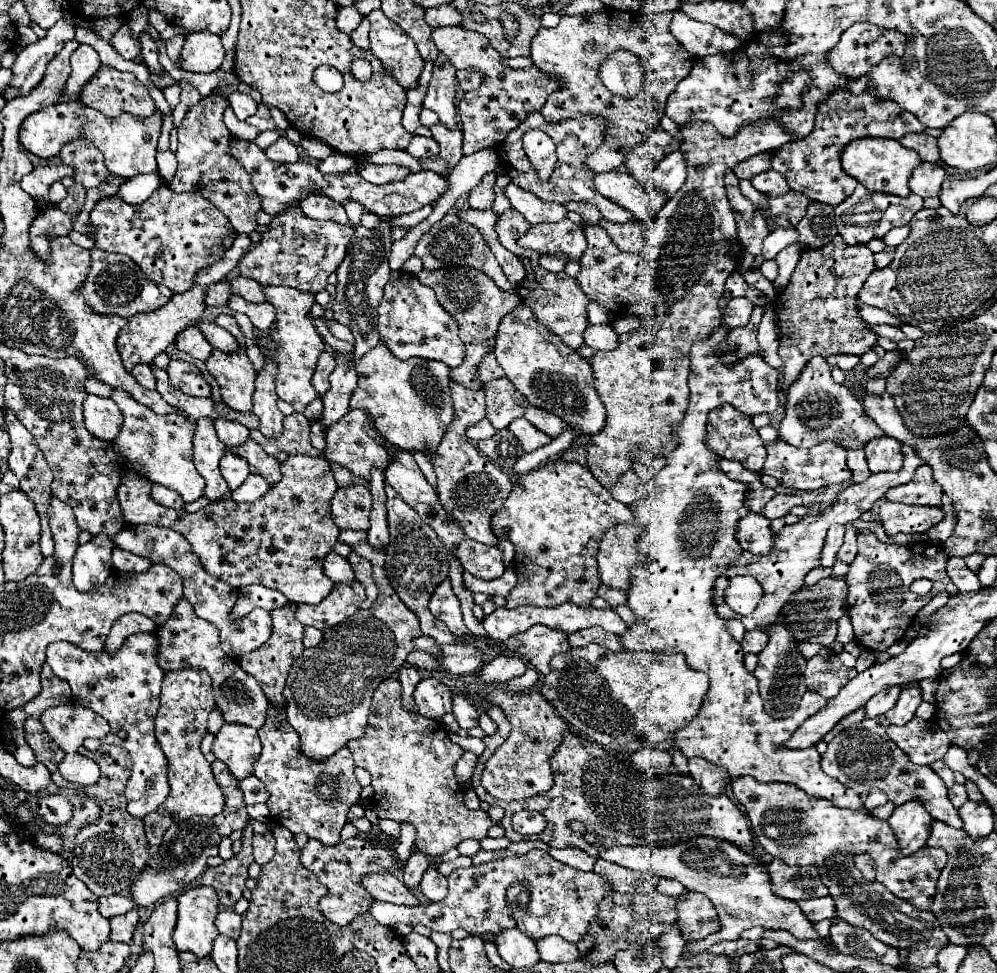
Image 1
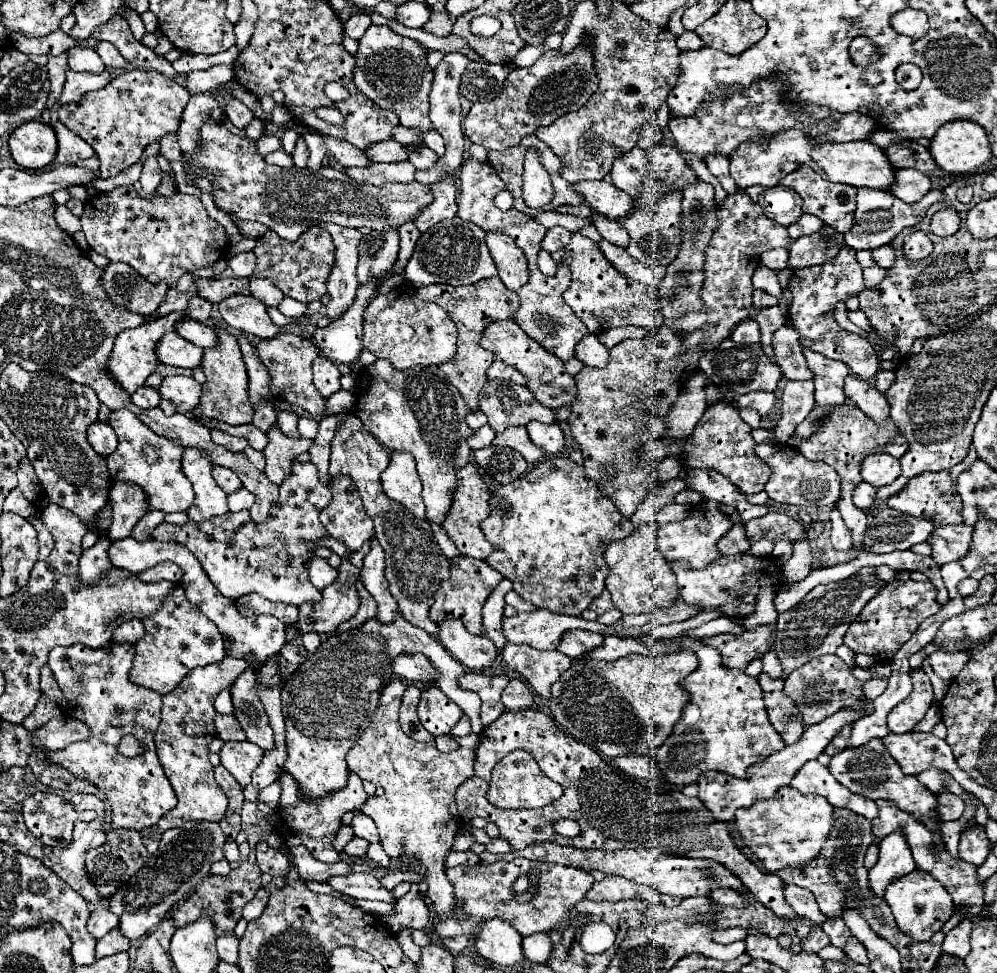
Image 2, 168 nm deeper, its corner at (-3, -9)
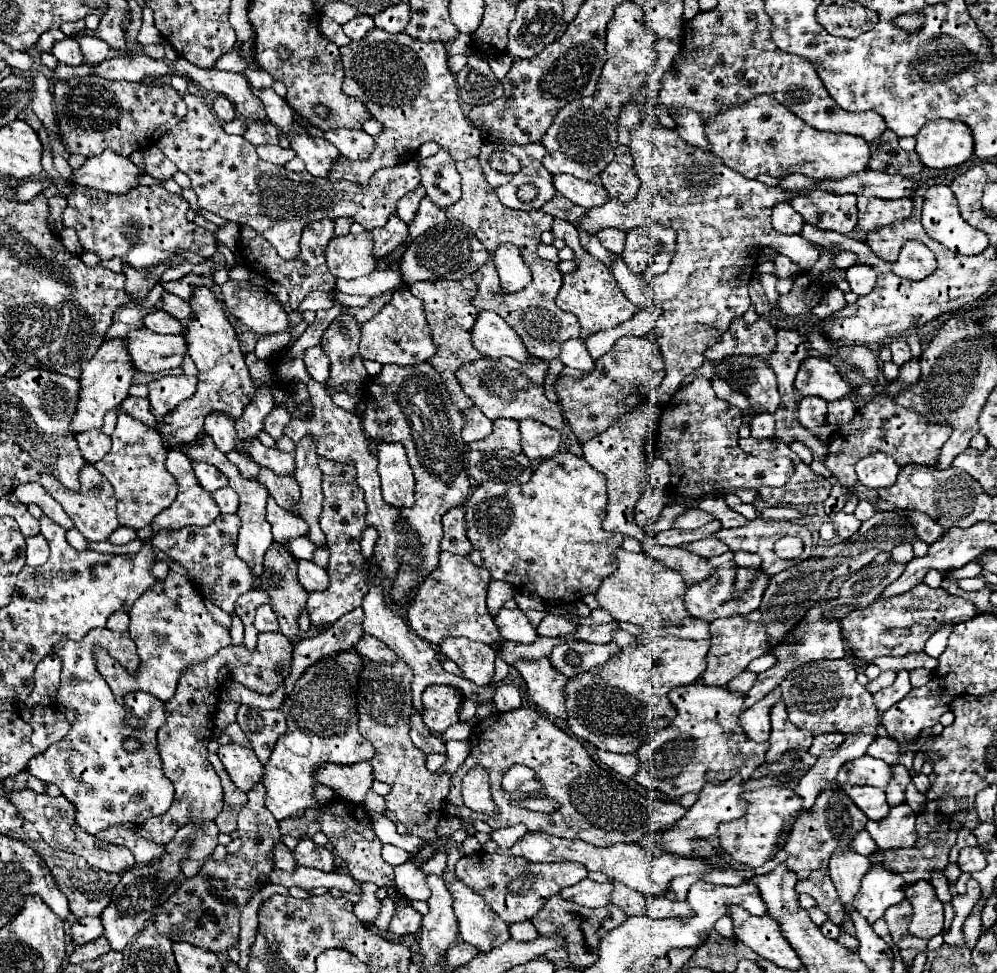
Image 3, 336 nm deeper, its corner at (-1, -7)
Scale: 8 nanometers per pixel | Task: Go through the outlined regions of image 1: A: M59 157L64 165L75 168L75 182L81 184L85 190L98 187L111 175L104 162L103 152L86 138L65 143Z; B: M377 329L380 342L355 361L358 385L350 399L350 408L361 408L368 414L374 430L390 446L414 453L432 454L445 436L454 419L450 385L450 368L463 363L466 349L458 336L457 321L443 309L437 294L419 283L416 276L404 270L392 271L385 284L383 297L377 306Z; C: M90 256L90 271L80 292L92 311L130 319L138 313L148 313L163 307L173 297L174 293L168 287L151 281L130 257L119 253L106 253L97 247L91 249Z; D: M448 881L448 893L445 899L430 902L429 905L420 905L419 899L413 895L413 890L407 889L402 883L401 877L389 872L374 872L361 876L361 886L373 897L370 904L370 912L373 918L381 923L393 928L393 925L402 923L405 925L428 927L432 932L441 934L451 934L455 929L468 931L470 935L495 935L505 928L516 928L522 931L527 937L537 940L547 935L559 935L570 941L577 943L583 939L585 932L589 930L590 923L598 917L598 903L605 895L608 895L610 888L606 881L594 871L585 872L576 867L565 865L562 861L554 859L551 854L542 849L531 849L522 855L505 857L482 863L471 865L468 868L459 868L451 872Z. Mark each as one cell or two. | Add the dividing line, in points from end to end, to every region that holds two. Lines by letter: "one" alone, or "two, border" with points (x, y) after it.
A: one
B: two, border (380, 342), (401, 359), (412, 357), (435, 359), (441, 360), (450, 367)
C: one
D: two, border (373, 900), (385, 900), (409, 905), (418, 904)

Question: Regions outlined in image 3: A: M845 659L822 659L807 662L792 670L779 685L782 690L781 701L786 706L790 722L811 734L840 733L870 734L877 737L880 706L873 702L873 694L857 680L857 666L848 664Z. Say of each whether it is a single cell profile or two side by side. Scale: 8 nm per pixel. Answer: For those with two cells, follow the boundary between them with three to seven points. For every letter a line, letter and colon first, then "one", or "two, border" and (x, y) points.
A: one

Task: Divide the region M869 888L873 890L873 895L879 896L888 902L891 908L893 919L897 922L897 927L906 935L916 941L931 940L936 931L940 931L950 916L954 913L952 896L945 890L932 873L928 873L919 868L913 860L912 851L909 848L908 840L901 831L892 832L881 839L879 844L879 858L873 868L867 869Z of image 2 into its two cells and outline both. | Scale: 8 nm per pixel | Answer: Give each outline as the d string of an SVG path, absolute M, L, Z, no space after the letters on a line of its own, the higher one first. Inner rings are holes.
M901 831L892 832L881 839L876 865L867 869L869 888L873 890L873 895L883 898L888 884L917 868L905 835Z
M921 868L893 880L885 888L883 899L891 908L897 927L916 941L931 940L936 931L940 931L954 913L952 896L945 890L932 873Z

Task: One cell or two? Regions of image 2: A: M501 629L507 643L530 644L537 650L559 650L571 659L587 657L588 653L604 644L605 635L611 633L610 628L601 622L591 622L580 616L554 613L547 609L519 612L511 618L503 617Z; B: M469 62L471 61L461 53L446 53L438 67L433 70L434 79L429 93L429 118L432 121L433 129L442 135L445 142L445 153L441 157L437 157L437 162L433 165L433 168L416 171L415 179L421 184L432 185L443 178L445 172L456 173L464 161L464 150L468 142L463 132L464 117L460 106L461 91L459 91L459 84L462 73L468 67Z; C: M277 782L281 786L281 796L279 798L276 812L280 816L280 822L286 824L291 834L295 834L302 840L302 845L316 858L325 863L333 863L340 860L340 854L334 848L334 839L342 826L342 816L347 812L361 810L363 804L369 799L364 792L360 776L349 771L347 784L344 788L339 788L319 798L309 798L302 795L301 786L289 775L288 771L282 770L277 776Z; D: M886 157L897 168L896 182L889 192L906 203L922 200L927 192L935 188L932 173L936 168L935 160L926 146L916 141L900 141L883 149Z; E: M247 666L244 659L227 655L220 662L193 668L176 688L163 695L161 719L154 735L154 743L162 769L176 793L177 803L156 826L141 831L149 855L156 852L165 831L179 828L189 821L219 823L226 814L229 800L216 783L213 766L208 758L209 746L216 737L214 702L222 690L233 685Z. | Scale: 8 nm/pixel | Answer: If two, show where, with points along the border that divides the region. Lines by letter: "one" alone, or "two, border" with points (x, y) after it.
A: two, border (604, 635), (600, 632), (582, 628), (570, 630), (561, 637), (557, 649)
B: one
C: one
D: two, border (898, 170), (911, 167), (929, 175)
E: one

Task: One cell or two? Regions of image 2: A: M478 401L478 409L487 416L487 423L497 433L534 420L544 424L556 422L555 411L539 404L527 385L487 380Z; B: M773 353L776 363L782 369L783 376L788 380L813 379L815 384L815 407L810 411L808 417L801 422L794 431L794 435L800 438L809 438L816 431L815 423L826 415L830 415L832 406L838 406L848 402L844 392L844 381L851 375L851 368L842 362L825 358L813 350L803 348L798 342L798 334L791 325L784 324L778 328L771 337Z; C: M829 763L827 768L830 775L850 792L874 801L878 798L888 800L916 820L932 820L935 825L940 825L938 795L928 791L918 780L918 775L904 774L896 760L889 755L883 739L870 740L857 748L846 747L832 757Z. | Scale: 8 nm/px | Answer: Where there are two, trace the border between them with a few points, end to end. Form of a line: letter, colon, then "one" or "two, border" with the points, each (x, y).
A: one
B: two, border (802, 347), (801, 352), (813, 378)
C: one

